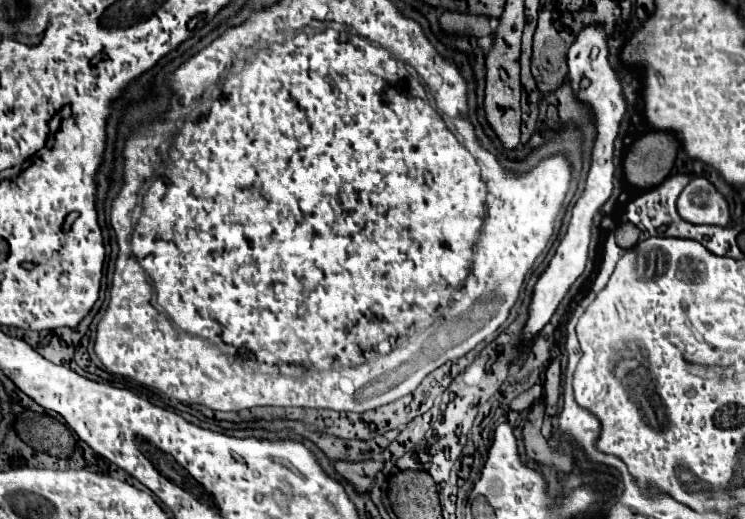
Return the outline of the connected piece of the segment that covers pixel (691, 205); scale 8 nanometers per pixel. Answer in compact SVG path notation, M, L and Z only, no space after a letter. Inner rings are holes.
M693 178L677 198L679 216L691 224L727 226L729 208L725 198L707 178Z

